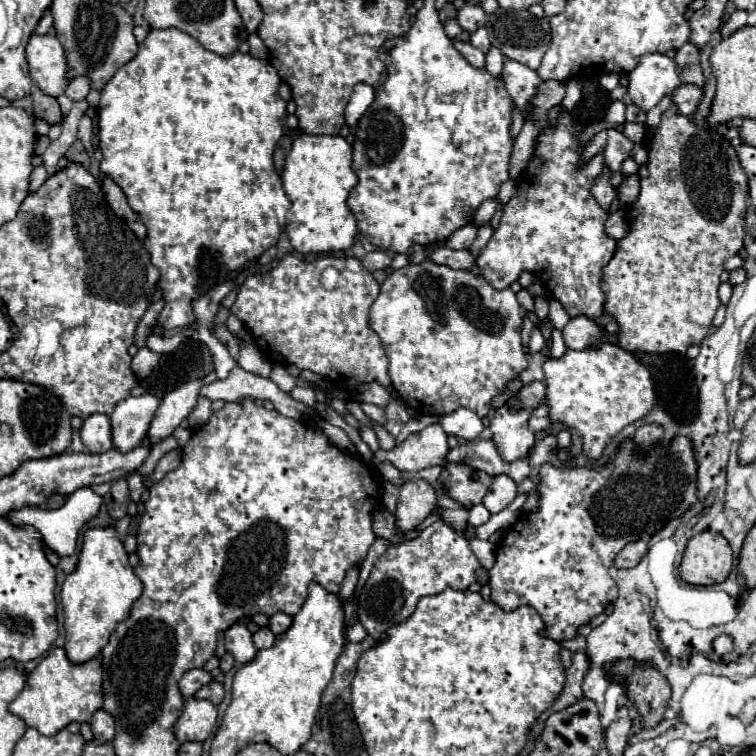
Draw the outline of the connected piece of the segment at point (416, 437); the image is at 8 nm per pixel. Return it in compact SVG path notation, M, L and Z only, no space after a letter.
M432 423L420 433L410 434L402 444L374 453L372 463L394 463L400 471L420 471L432 465L444 465L448 447L448 435L440 423Z

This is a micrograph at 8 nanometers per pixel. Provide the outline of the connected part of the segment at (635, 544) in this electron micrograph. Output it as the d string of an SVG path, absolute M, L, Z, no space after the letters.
M632 541L628 543L614 559L614 565L620 569L628 569L628 567L636 567L640 563L640 559L646 555L648 545L644 541Z

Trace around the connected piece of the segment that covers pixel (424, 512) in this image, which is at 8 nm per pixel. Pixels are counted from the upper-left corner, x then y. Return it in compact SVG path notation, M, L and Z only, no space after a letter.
M406 481L400 487L398 507L396 507L396 527L402 533L414 531L434 509L436 495L434 489L424 481Z

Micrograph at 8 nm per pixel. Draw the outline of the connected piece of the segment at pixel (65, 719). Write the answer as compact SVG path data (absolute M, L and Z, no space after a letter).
M50 649L48 655L28 673L22 693L8 705L8 711L20 717L28 727L40 731L46 737L56 735L60 729L68 727L72 721L90 723L92 715L102 703L102 667L98 659L82 665L68 661L64 649Z

